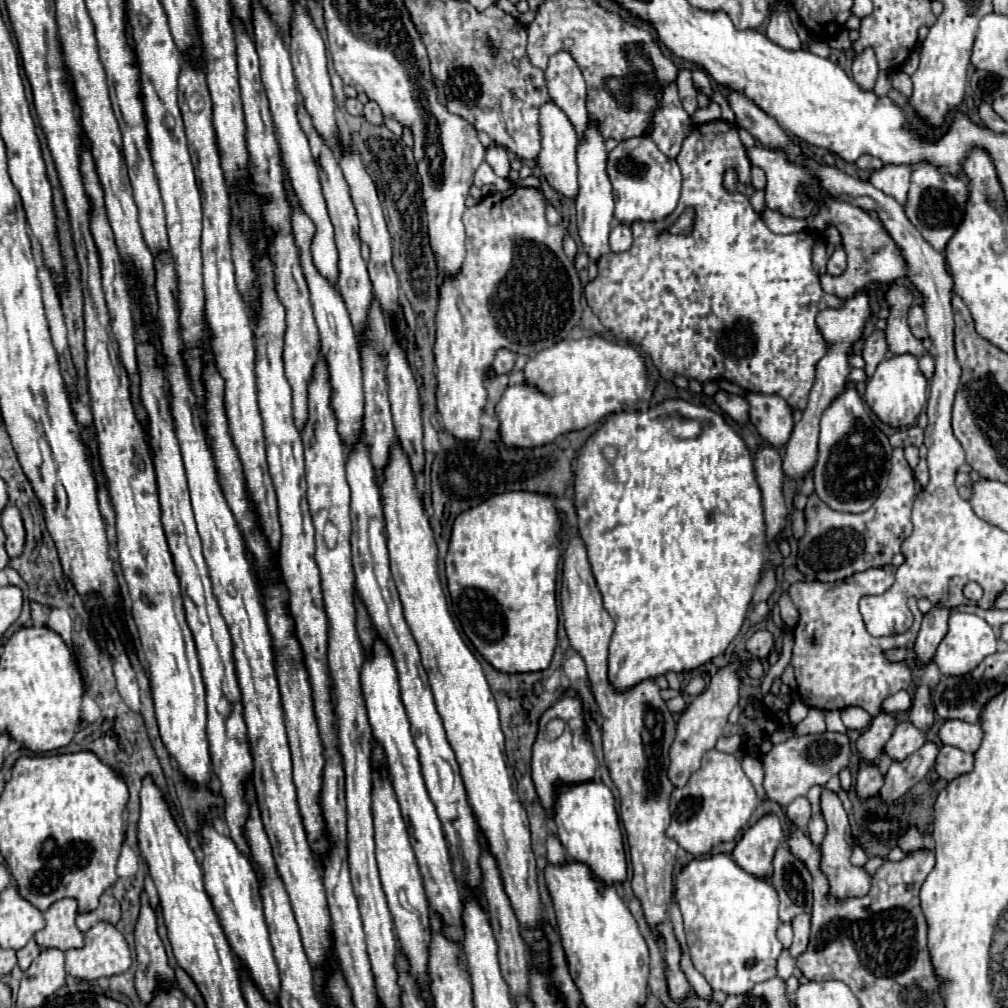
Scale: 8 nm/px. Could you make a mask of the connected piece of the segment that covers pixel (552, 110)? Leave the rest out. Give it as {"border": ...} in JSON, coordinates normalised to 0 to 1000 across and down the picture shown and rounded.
{"border":[[[548,100],[540,102],[536,106],[536,152],[534,152],[534,168],[546,182],[546,186],[560,193],[562,197],[569,197],[573,191],[573,164],[571,164],[571,130],[565,122],[565,118],[560,114],[558,108],[554,108]]]}

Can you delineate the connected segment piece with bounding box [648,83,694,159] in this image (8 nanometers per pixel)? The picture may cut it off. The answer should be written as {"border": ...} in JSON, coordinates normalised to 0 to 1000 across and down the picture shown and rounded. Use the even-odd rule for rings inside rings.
{"border":[[[667,82],[665,86],[661,86],[657,94],[657,106],[653,108],[653,122],[649,122],[649,130],[645,130],[643,136],[653,144],[653,148],[661,156],[669,158],[675,152],[675,146],[687,128],[688,122],[673,98],[671,82]]]}

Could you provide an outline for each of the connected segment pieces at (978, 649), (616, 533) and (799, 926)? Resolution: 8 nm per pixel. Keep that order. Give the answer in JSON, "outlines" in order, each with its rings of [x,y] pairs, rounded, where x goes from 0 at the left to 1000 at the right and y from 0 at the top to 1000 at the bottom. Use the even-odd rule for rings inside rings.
{"outlines":[[[[946,608],[940,616],[940,628],[935,634],[935,638],[931,640],[931,646],[927,650],[927,658],[935,670],[958,670],[966,662],[970,662],[970,658],[976,652],[980,652],[984,648],[988,648],[986,624],[974,612],[970,612],[966,608]]],[[[659,398],[643,408],[629,408],[629,410],[609,410],[601,416],[601,420],[581,438],[581,441],[575,445],[571,455],[571,477],[569,477],[569,489],[571,489],[571,507],[573,507],[573,525],[575,533],[581,539],[583,545],[583,557],[587,561],[593,584],[599,594],[599,602],[609,614],[609,630],[605,636],[605,660],[603,670],[605,678],[609,682],[627,682],[629,678],[635,678],[637,674],[659,670],[661,666],[687,666],[698,658],[702,658],[706,652],[718,648],[718,644],[724,640],[724,636],[732,630],[742,600],[746,596],[748,580],[752,578],[754,566],[758,563],[758,547],[760,547],[760,521],[758,521],[758,509],[756,509],[756,489],[750,479],[748,461],[746,461],[746,449],[738,441],[738,438],[732,434],[732,430],[720,420],[720,416],[714,410],[708,410],[706,406],[698,402],[687,402],[681,398]],[[601,441],[607,441],[613,445],[613,453],[605,459],[601,457],[597,445]],[[607,461],[611,467],[611,475],[603,477],[599,473],[601,463]]],[[[794,906],[786,912],[786,922],[788,922],[788,934],[784,939],[786,949],[792,949],[796,943],[802,939],[802,930],[804,930],[804,908]]]]}

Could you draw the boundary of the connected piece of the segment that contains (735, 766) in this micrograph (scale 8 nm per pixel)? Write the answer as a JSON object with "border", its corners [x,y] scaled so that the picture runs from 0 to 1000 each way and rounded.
{"border":[[[704,743],[696,751],[694,763],[687,767],[683,777],[677,783],[669,783],[665,793],[667,816],[661,828],[688,850],[694,850],[712,836],[732,832],[750,799],[752,791],[748,779],[736,765],[734,755],[728,749]]]}

